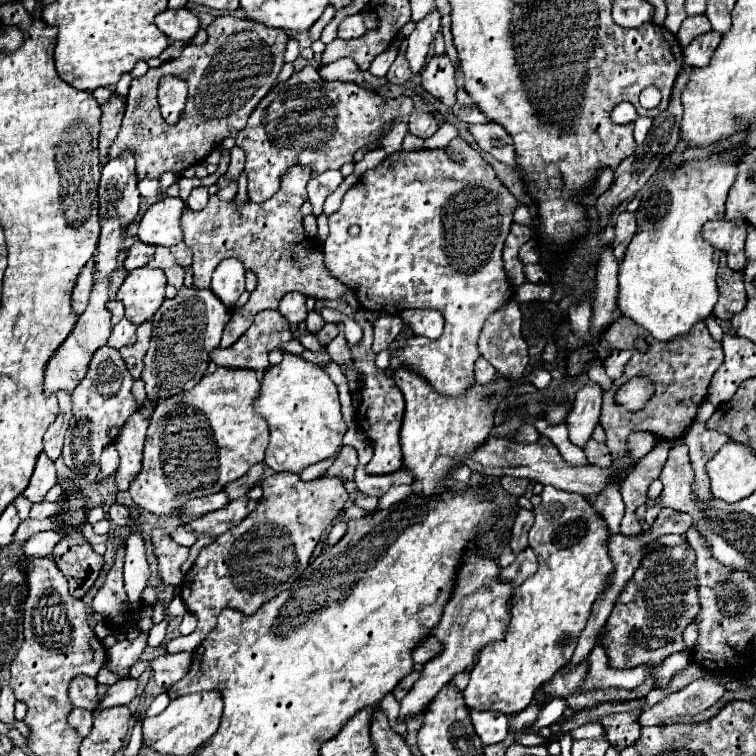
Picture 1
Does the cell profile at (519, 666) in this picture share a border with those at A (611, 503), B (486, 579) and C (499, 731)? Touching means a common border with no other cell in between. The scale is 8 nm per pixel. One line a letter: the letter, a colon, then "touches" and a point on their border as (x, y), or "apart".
A: touches (601, 516)
B: touches (507, 623)
C: touches (490, 709)

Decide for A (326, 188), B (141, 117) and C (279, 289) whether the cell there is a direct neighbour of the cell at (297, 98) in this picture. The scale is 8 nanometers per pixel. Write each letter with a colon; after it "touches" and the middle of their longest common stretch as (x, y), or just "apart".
A: touches (326, 170)
B: touches (255, 108)
C: touches (279, 182)

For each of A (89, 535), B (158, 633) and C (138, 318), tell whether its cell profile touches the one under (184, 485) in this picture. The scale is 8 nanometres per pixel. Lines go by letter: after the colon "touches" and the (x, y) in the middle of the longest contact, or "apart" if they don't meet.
A: apart
B: apart
C: apart

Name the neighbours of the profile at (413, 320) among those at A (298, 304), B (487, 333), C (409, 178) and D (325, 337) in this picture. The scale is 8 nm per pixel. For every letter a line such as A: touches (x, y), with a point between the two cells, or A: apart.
A: apart
B: apart
C: touches (429, 308)
D: apart

